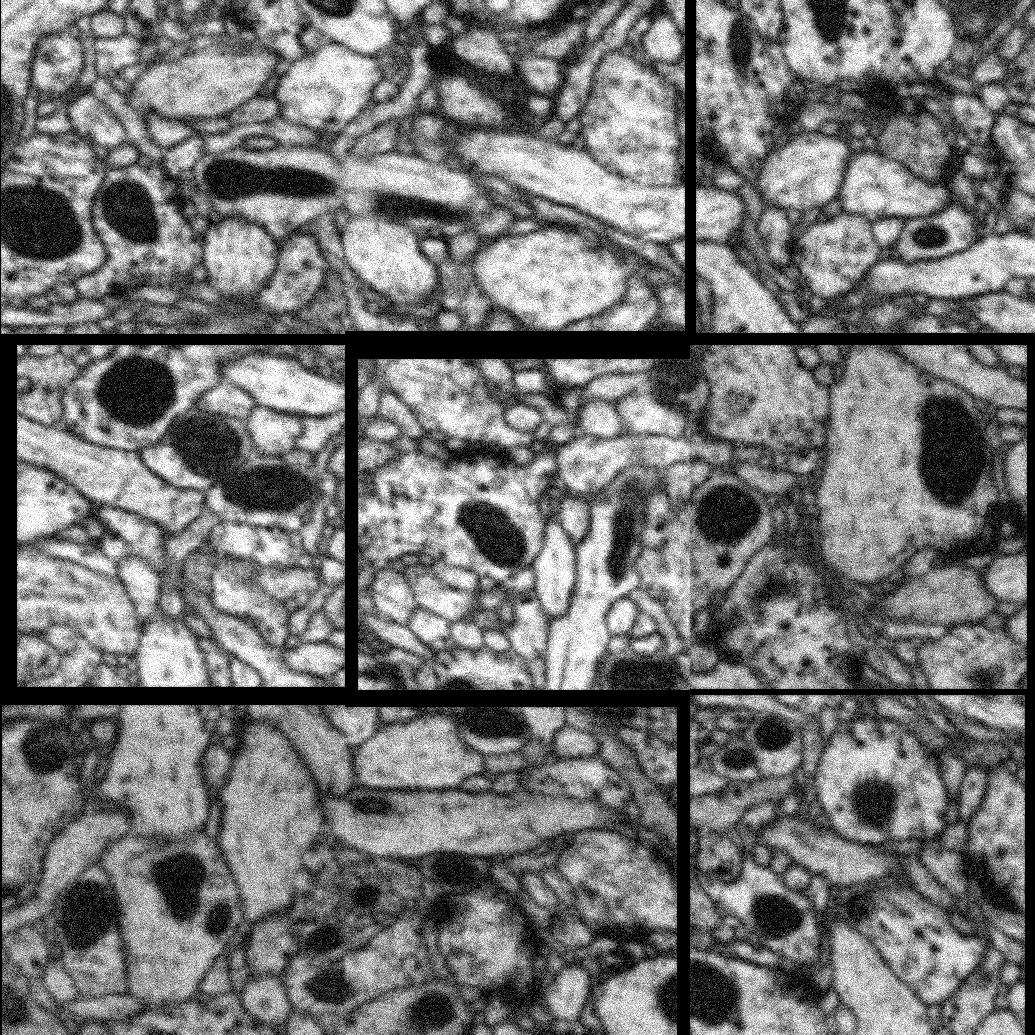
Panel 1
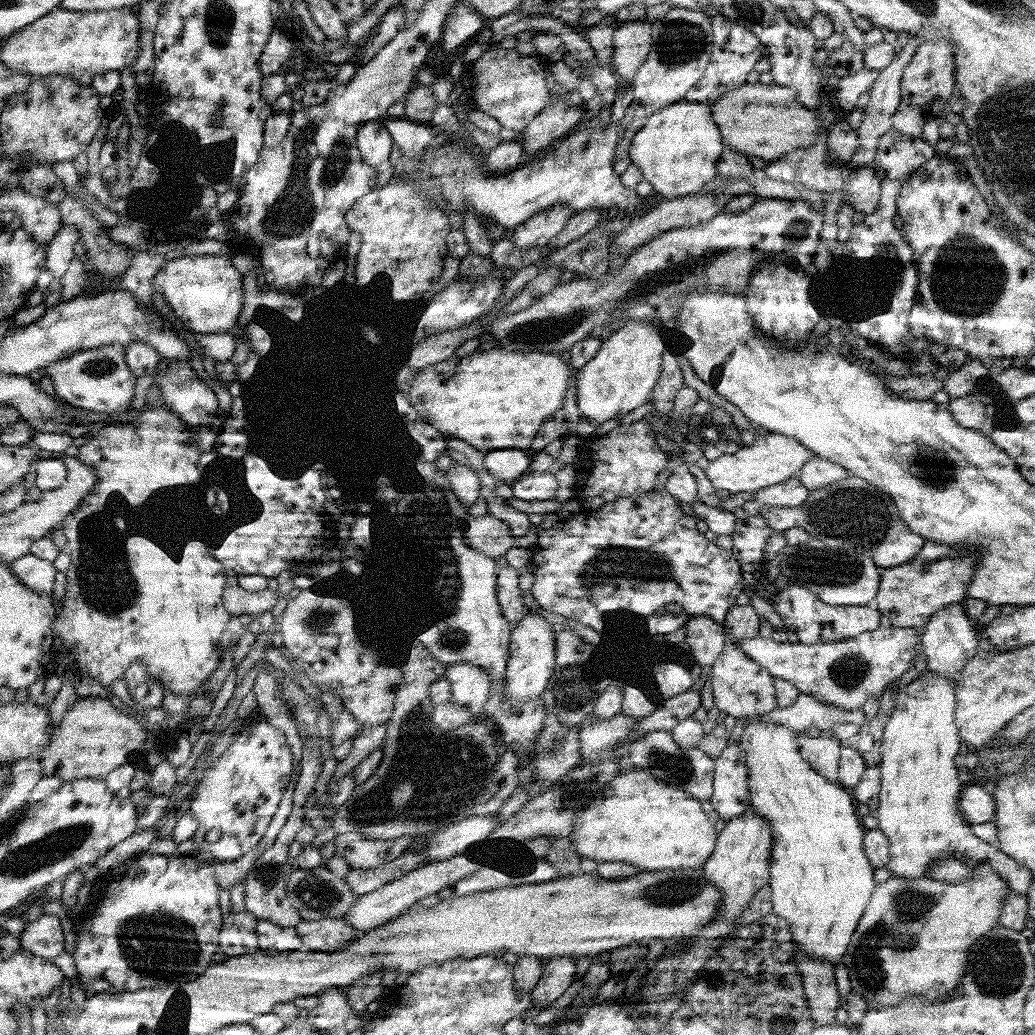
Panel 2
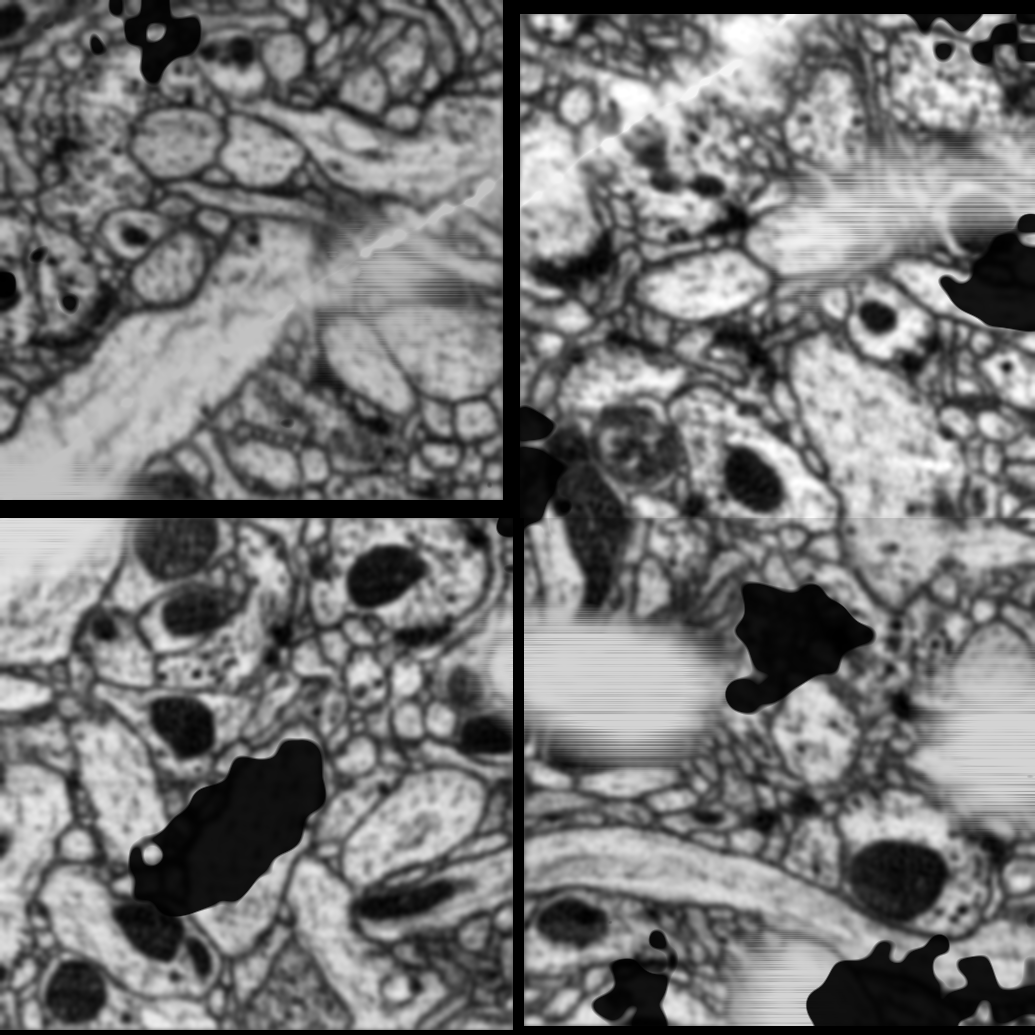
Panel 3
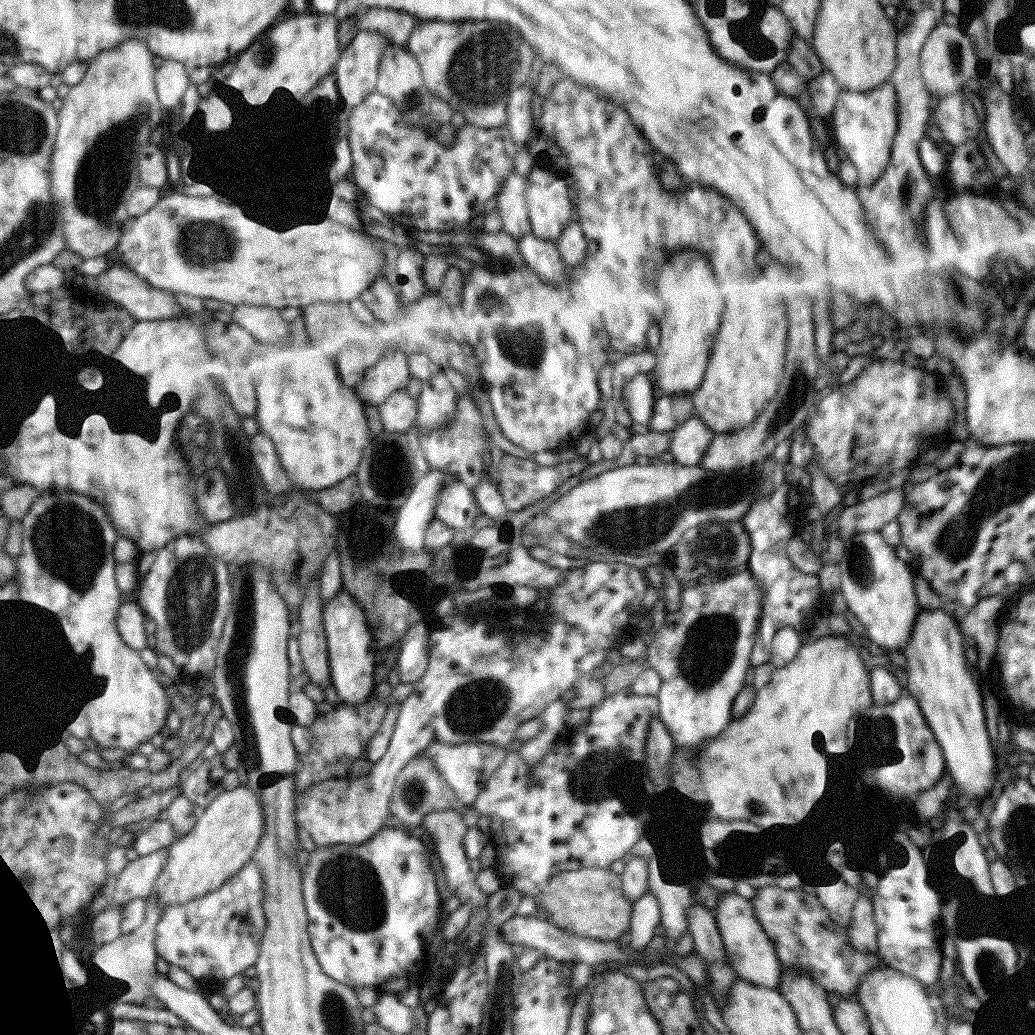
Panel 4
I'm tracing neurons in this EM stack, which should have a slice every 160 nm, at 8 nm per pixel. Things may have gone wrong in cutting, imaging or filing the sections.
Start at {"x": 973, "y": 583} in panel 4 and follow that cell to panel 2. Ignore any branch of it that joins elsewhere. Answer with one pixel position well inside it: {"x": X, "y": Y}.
{"x": 307, "y": 184}

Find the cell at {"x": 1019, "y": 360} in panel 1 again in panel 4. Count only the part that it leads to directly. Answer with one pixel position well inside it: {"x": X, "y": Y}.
{"x": 905, "y": 1014}

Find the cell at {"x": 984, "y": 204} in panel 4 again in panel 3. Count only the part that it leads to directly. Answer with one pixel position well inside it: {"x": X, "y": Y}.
{"x": 366, "y": 88}

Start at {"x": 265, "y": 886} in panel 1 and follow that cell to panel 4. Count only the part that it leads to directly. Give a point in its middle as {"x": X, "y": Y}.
{"x": 270, "y": 255}

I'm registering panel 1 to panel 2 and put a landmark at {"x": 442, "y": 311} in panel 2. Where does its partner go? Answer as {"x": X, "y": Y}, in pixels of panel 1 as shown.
{"x": 590, "y": 192}

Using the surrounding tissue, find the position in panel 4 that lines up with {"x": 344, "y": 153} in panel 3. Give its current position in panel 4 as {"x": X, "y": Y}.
{"x": 892, "y": 214}

